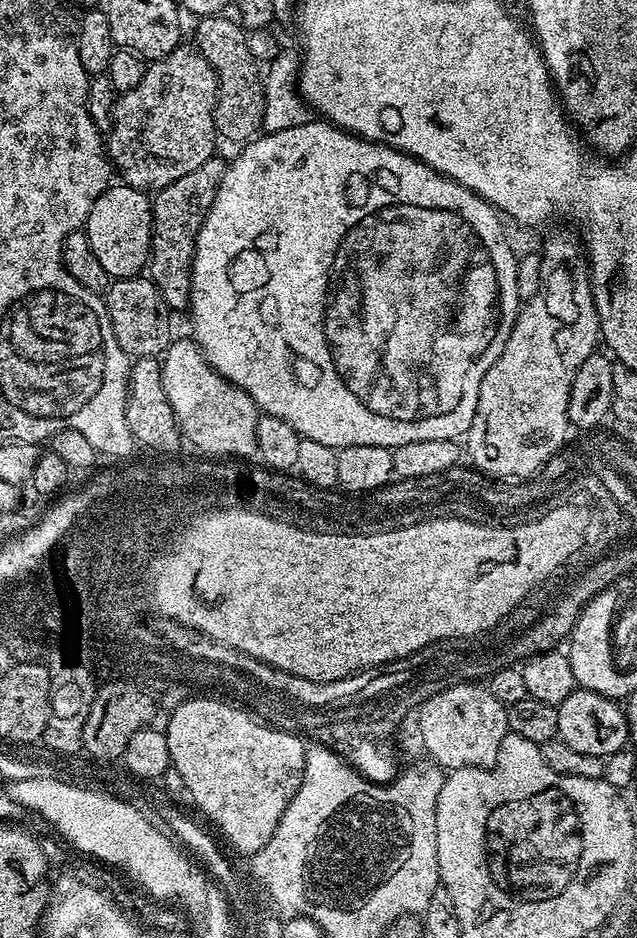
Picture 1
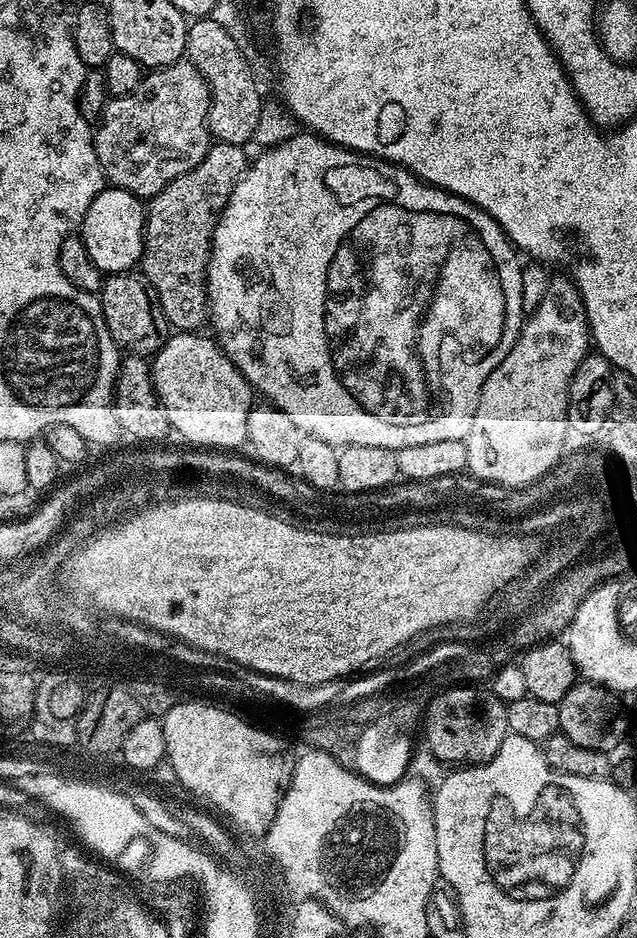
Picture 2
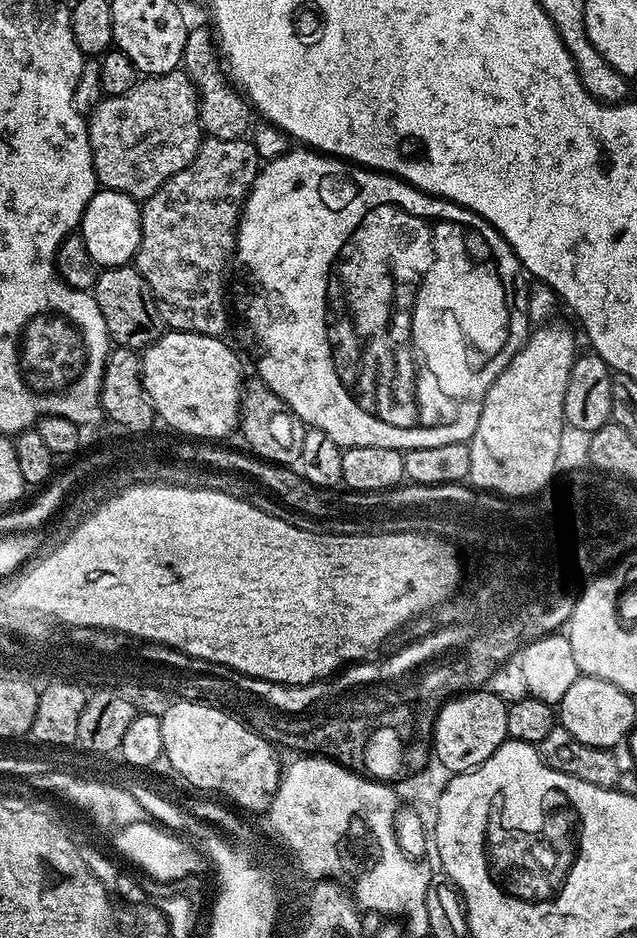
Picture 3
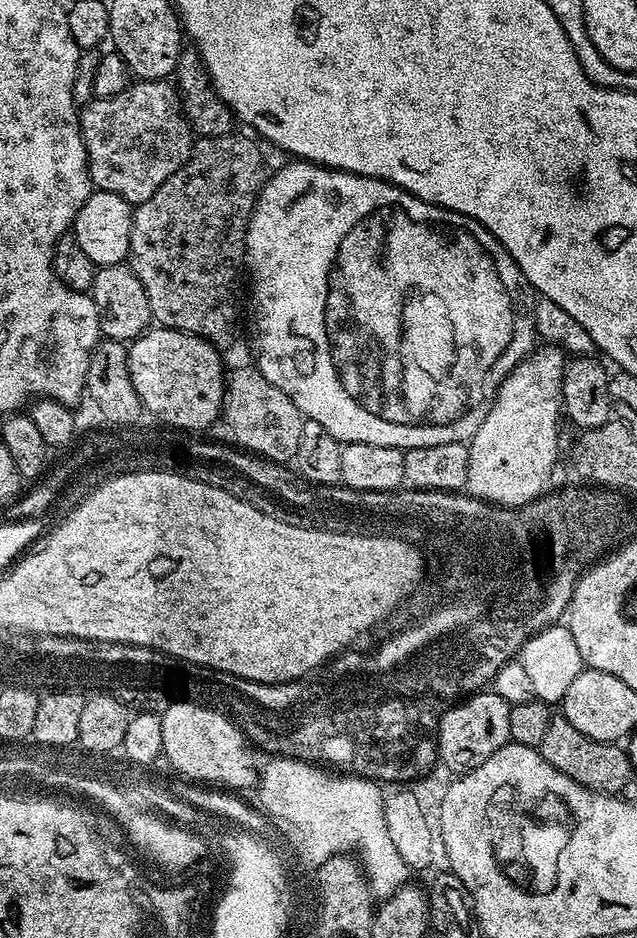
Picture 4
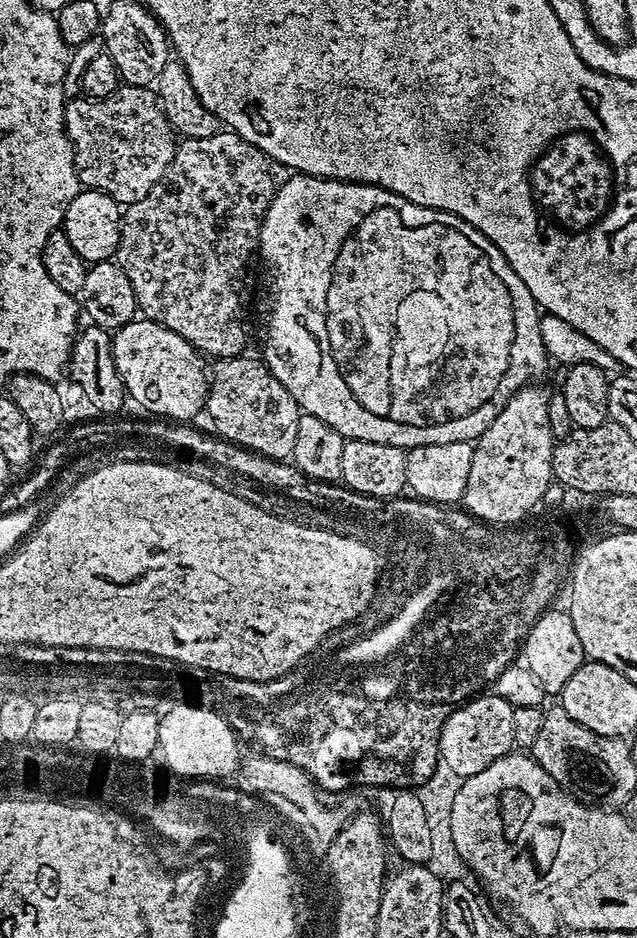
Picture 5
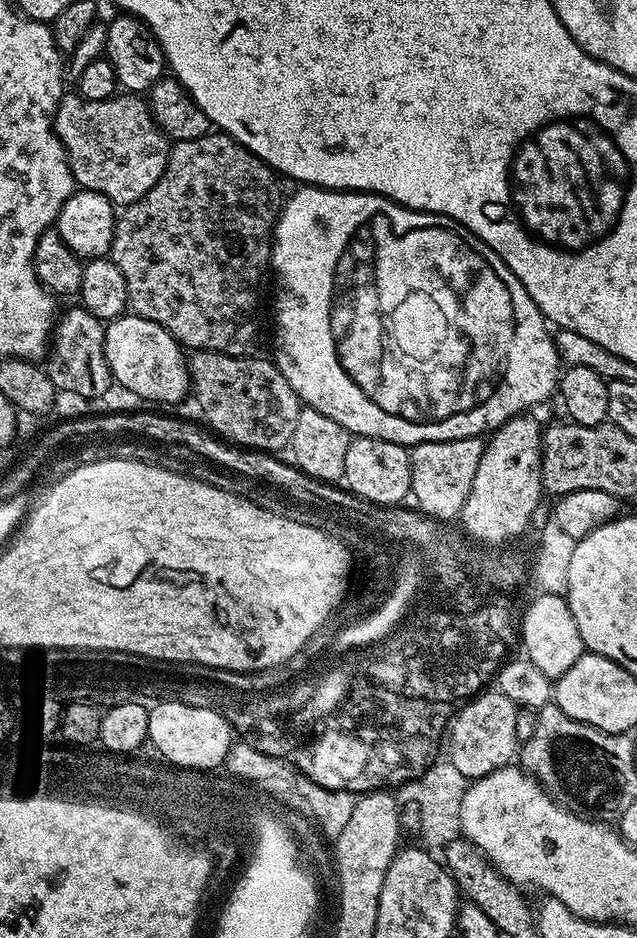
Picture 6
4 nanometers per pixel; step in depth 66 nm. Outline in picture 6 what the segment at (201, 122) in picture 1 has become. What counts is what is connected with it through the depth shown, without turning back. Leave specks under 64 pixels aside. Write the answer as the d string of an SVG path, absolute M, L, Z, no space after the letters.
M65 94L56 107L54 131L68 156L68 168L72 172L73 181L81 189L102 194L113 205L127 206L142 199L166 170L170 141L160 131L152 111L139 95L117 94L109 100L94 102L83 100L79 94Z

